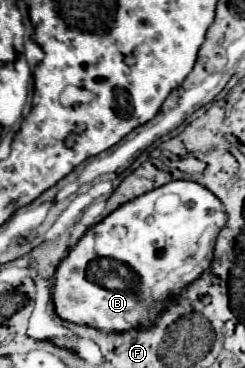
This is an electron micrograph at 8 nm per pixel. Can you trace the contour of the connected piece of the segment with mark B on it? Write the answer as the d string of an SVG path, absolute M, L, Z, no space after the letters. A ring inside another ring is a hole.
M176 179L146 195L122 203L94 227L90 227L68 255L56 267L54 279L54 311L62 321L88 325L108 333L126 333L130 329L152 329L156 319L172 301L172 295L182 295L186 285L194 283L208 271L214 259L214 243L220 229L226 225L226 211L220 199L196 181Z

